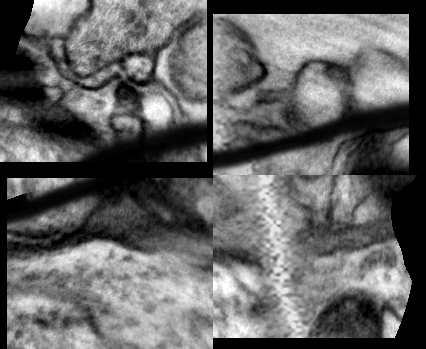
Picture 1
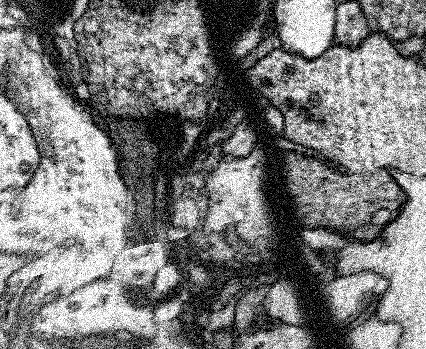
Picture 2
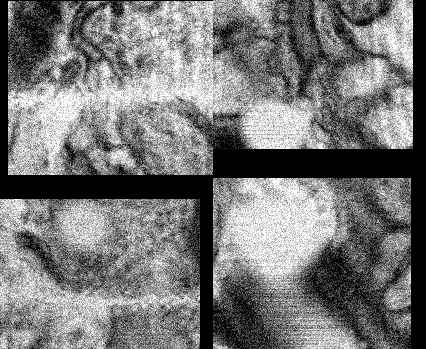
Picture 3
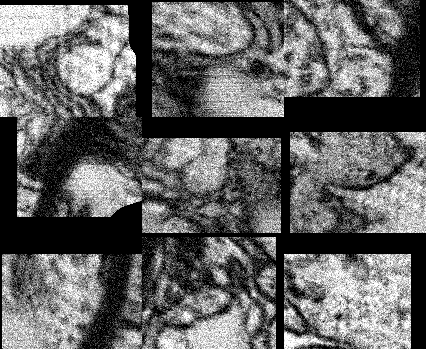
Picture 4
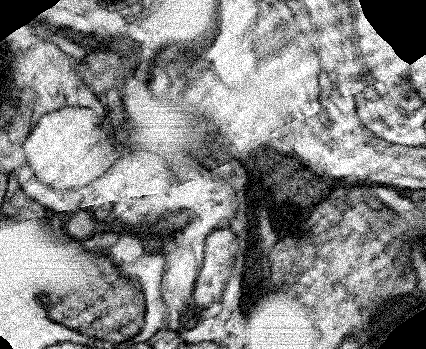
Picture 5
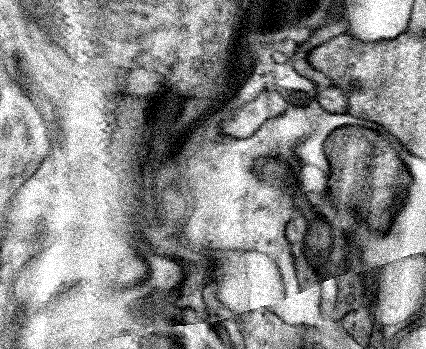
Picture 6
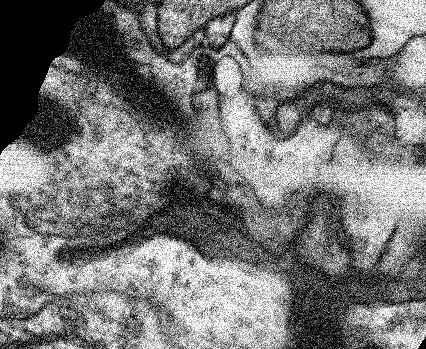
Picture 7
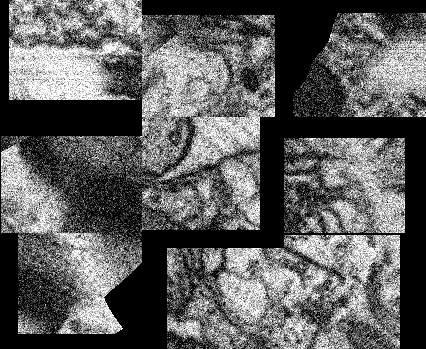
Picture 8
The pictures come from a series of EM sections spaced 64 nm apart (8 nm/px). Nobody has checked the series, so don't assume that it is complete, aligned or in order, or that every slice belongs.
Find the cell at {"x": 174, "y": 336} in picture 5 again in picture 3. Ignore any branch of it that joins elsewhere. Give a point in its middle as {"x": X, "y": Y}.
{"x": 101, "y": 77}

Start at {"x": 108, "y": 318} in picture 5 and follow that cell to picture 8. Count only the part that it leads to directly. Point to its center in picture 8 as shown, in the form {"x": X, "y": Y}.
{"x": 151, "y": 132}

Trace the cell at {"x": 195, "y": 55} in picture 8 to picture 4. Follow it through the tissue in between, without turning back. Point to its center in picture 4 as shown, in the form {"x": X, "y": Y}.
{"x": 199, "y": 19}

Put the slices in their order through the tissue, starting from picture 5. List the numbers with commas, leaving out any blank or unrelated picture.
5, 6, 2, 1, 7, 3, 4, 8

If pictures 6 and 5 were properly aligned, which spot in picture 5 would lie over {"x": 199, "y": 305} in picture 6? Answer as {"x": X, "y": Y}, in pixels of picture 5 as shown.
{"x": 95, "y": 84}

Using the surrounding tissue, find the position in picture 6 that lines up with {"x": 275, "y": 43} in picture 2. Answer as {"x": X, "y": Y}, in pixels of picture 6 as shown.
{"x": 343, "y": 25}

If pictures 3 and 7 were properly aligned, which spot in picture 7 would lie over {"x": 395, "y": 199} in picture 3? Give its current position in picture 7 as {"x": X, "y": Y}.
{"x": 268, "y": 221}

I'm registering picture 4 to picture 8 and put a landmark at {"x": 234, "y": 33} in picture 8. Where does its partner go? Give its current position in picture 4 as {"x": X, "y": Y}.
{"x": 280, "y": 30}

